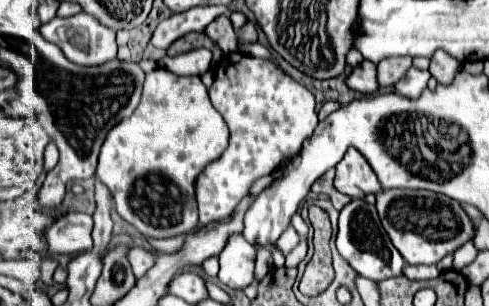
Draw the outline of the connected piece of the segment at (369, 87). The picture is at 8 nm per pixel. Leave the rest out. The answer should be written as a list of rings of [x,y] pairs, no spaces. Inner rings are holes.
[[[364,60],[360,66],[356,66],[350,76],[346,76],[346,86],[350,90],[362,92],[362,94],[372,94],[378,90],[376,84],[376,66],[368,60]]]

